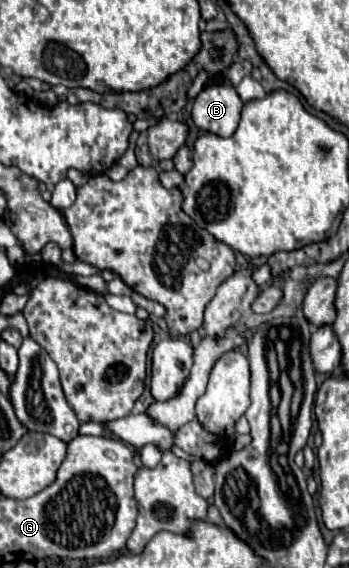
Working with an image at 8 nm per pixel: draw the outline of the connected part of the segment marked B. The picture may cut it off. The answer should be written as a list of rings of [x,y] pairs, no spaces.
[[[209,85],[195,97],[191,119],[201,131],[231,137],[237,129],[241,109],[243,101],[231,85]]]

